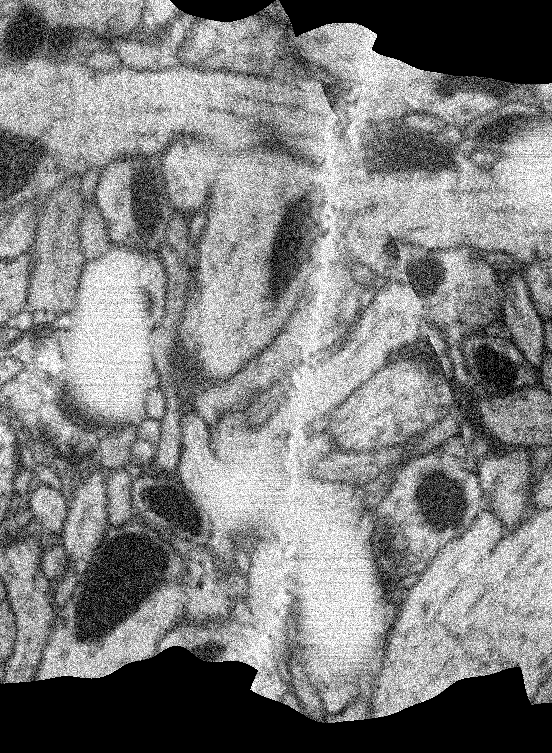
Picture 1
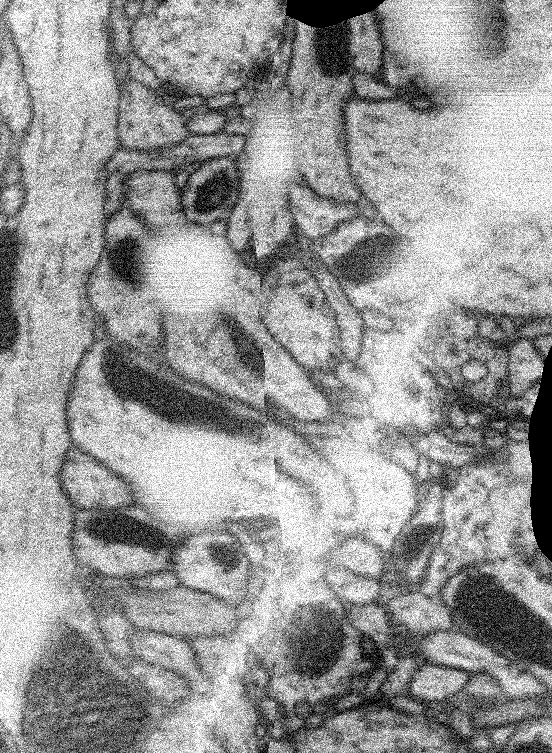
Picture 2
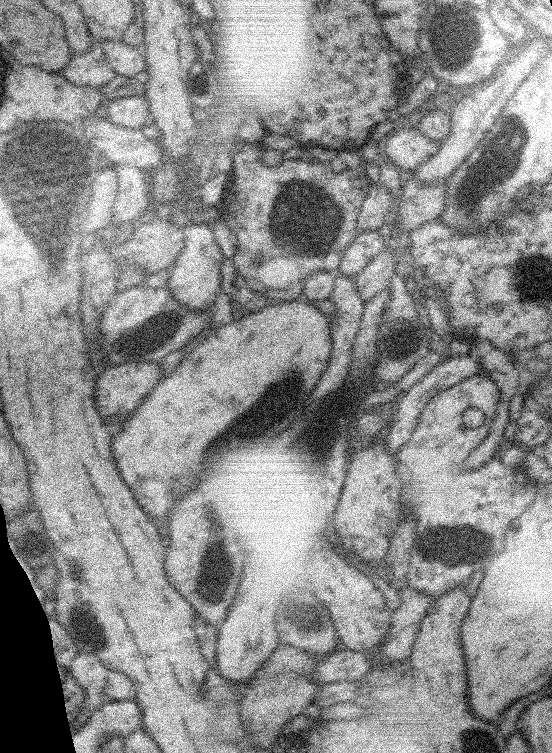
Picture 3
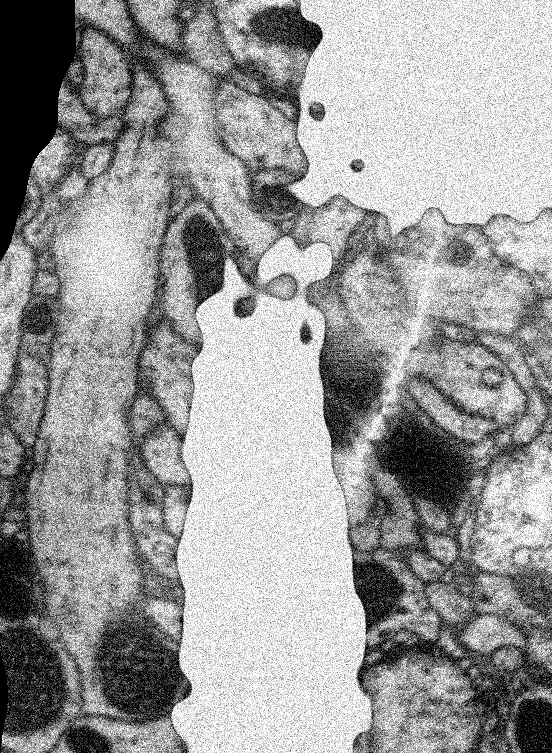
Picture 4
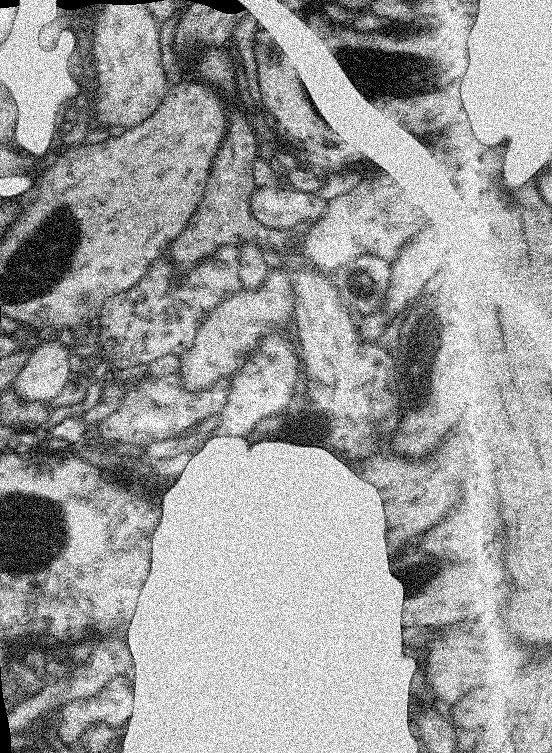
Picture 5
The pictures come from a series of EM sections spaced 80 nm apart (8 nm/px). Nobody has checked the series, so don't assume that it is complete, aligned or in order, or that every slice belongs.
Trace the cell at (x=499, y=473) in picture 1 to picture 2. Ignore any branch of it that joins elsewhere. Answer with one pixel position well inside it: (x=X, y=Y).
(x=315, y=218)

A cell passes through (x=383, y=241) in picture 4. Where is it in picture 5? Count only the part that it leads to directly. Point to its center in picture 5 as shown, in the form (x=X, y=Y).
(x=253, y=263)

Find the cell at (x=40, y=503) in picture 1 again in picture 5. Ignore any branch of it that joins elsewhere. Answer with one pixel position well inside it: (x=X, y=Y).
(x=117, y=704)

